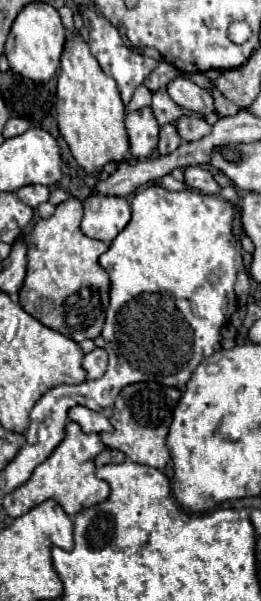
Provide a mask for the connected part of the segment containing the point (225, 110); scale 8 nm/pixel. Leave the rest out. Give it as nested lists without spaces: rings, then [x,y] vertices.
[[[214,90],[214,92],[212,92],[212,96],[214,96],[216,112],[218,112],[220,116],[236,116],[236,114],[240,112],[240,106],[238,106],[238,104],[234,104],[234,102],[230,102],[230,100],[226,100],[218,90]]]

